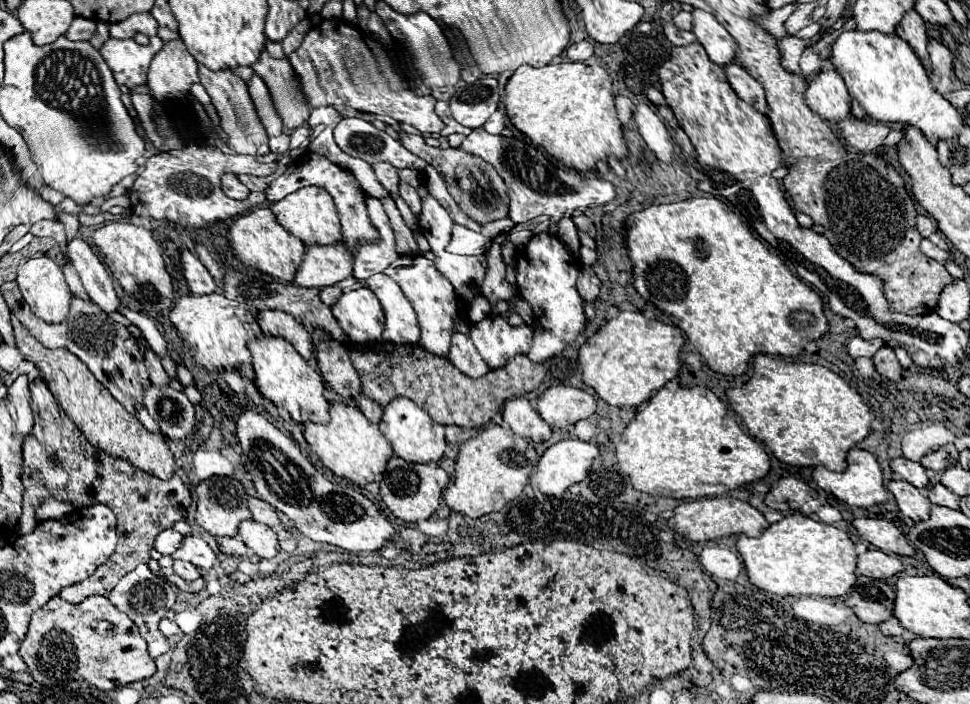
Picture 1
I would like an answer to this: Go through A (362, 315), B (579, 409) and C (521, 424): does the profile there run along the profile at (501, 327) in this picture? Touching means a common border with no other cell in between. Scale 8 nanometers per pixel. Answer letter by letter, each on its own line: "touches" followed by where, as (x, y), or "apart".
A: apart
B: apart
C: apart

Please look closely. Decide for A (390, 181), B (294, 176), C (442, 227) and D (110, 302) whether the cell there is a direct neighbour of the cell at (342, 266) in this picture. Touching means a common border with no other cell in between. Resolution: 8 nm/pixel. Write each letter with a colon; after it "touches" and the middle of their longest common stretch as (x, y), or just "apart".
A: apart
B: touches (347, 248)
C: apart
D: apart

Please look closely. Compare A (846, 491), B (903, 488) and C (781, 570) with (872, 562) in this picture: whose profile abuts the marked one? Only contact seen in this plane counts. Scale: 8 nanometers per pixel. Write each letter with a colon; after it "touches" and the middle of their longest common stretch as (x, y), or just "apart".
A: apart
B: apart
C: touches (855, 567)

